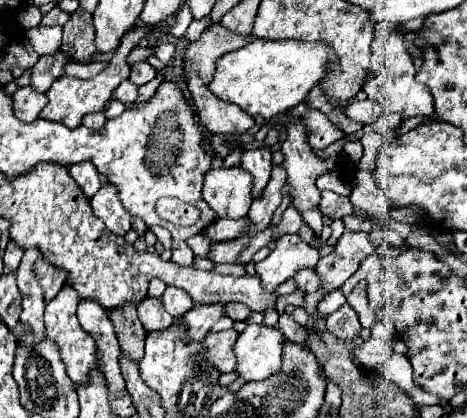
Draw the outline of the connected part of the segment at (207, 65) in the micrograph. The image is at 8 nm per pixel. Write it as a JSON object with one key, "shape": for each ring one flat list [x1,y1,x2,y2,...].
{"shape":[[220,23,212,25,208,31,202,33,202,37,196,43,190,43,184,53,184,65,190,65,202,79,202,83,210,83,216,67,216,59,220,55,240,49,252,39,244,39,240,35,232,35,230,31,224,31]]}

